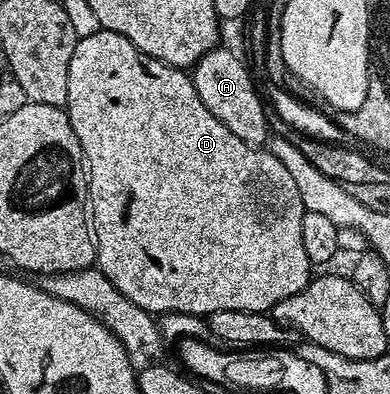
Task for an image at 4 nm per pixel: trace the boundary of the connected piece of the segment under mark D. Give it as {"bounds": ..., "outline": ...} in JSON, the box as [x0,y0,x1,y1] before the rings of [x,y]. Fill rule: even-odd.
{"bounds":[66,28,314,316],"outline":[[[103,28],[95,30],[90,36],[77,41],[74,48],[74,56],[70,56],[70,80],[68,81],[68,104],[66,109],[70,124],[74,128],[74,136],[78,136],[78,144],[84,153],[84,164],[88,172],[90,225],[96,240],[95,265],[112,281],[114,288],[118,288],[118,292],[122,292],[122,296],[126,296],[126,300],[134,300],[134,304],[138,304],[138,308],[142,308],[146,313],[153,316],[161,316],[168,313],[188,313],[207,316],[219,310],[237,310],[238,312],[258,312],[262,314],[271,312],[274,304],[286,300],[286,296],[294,296],[294,292],[302,292],[308,287],[310,275],[313,273],[314,267],[308,261],[306,248],[302,248],[302,216],[305,209],[302,204],[302,196],[298,196],[298,184],[294,184],[286,164],[282,164],[282,160],[278,160],[278,156],[274,156],[271,149],[251,146],[246,144],[246,140],[238,140],[238,136],[234,136],[234,132],[230,132],[230,128],[226,128],[226,124],[222,124],[222,120],[218,120],[218,116],[214,116],[214,112],[210,112],[210,108],[206,108],[206,104],[202,104],[191,77],[181,67],[168,66],[164,62],[159,62],[157,58],[151,58],[134,44],[130,44],[130,40],[126,40],[126,36],[122,36],[118,32]]]}

